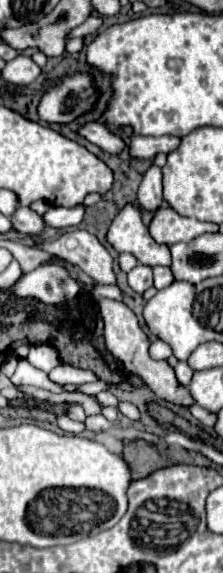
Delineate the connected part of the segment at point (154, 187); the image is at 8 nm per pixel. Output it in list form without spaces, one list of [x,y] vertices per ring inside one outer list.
[[[153,164],[153,166],[143,174],[143,180],[141,180],[141,184],[139,184],[139,190],[137,190],[137,206],[139,206],[139,210],[155,212],[155,210],[159,210],[161,202],[163,202],[161,168]]]

